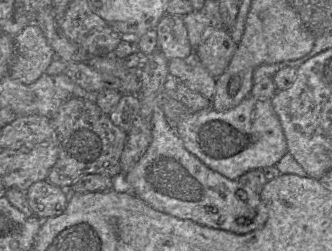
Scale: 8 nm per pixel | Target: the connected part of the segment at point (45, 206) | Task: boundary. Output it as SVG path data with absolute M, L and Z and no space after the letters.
M47 180L33 183L25 195L33 215L40 220L62 214L68 204L68 198L62 189Z

